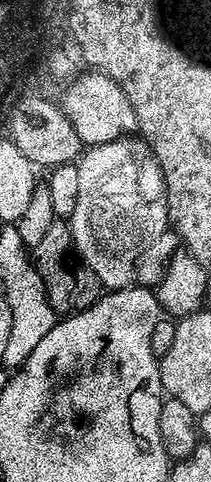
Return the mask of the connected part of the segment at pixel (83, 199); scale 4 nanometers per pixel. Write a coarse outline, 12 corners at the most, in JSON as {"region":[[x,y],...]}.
{"region":[[143,138],[79,156],[70,226],[105,288],[170,227]]}

